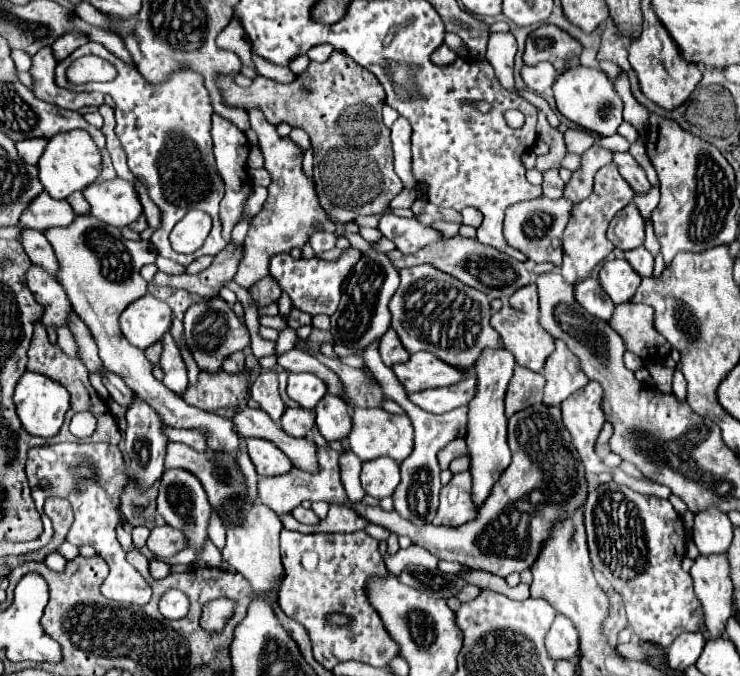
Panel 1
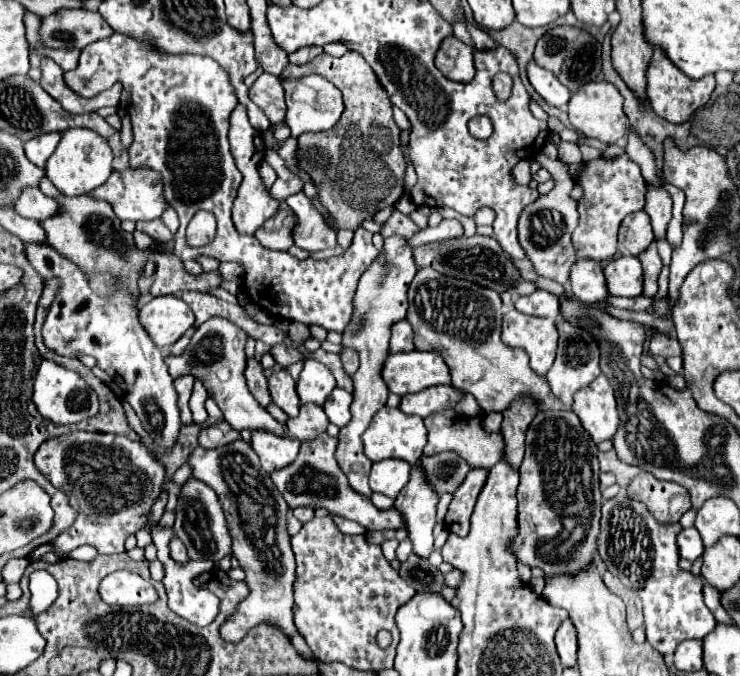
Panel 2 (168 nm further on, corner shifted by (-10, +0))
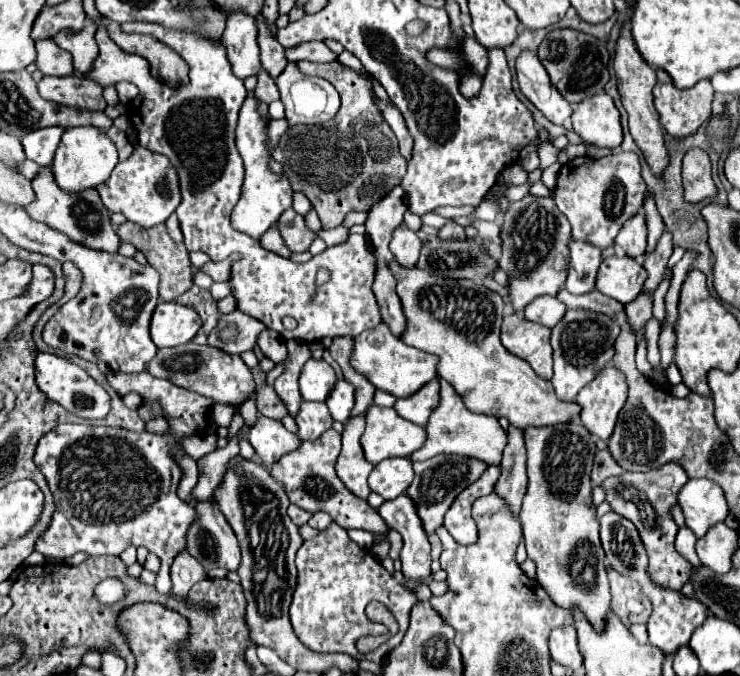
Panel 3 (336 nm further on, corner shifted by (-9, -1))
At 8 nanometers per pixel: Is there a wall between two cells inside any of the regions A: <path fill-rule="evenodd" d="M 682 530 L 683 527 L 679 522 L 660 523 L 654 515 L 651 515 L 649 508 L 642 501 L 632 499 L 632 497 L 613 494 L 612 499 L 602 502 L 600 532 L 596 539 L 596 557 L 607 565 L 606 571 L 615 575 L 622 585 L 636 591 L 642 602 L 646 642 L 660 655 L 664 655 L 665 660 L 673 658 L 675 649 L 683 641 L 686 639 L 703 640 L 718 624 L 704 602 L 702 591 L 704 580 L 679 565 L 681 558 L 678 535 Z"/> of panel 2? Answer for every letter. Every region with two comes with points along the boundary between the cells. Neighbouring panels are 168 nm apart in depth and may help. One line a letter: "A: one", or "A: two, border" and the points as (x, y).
A: one

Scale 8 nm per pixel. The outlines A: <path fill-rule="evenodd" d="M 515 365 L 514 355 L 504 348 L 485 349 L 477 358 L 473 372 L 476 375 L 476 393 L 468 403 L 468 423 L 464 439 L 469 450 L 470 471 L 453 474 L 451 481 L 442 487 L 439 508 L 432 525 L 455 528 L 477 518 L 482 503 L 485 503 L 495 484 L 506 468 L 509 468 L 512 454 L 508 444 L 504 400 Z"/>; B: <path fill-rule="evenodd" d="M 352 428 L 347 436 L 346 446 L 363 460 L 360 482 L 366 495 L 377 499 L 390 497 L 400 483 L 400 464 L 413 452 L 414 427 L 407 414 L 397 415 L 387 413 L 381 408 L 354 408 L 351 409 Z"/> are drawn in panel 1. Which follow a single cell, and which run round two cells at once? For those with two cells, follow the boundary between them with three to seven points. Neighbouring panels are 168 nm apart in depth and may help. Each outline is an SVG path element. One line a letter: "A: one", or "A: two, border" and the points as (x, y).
A: two, border (470, 471), (471, 500), (477, 510)
B: two, border (364, 462), (377, 456), (388, 456), (400, 463)

